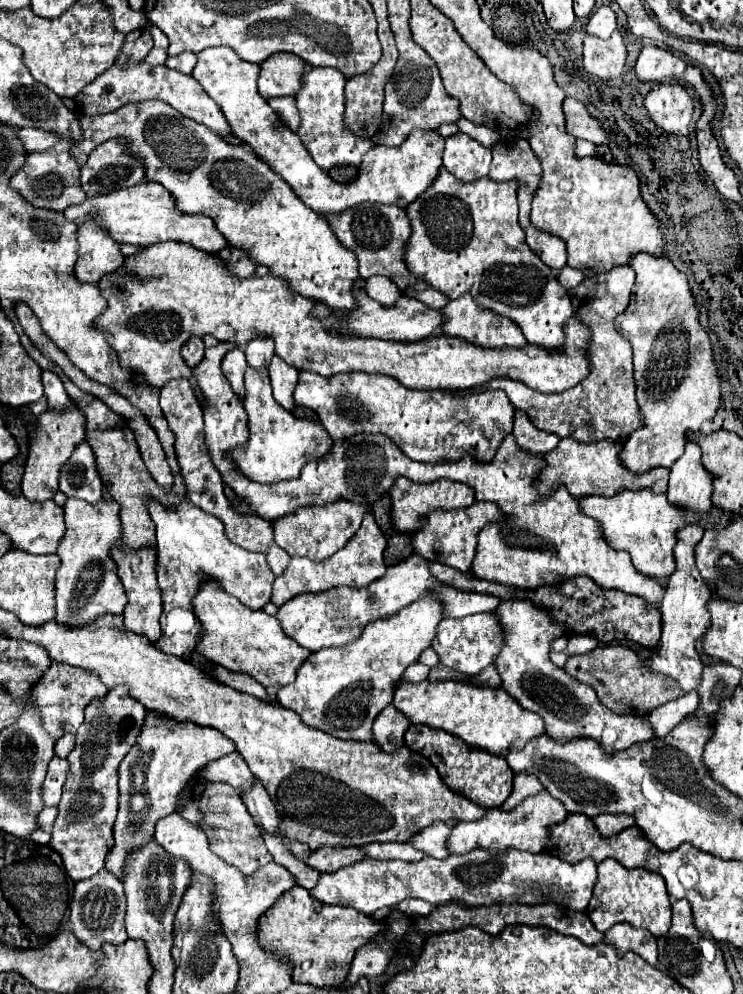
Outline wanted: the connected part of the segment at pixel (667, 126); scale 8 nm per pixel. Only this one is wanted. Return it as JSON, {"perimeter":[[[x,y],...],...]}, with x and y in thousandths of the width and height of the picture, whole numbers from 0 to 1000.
{"perimeter":[[[886,86],[869,96],[867,108],[891,132],[915,134],[931,122],[934,100],[915,86]]]}

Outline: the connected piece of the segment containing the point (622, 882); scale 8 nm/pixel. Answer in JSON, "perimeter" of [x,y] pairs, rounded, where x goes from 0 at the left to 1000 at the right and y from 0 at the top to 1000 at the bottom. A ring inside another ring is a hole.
{"perimeter":[[[816,864],[805,870],[805,886],[789,921],[810,939],[829,929],[848,929],[853,933],[872,935],[880,943],[891,943],[902,935],[902,904],[894,884],[878,876],[840,874],[826,864]]]}

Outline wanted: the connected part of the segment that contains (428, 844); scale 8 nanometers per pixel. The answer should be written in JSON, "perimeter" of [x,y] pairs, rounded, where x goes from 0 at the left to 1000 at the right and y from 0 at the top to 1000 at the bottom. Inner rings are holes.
{"perimeter":[[[587,826],[579,832],[568,834],[557,844],[555,850],[565,856],[571,856],[573,860],[581,860],[587,864],[600,864],[606,860],[603,856],[603,842],[606,842],[606,828],[598,826]]]}

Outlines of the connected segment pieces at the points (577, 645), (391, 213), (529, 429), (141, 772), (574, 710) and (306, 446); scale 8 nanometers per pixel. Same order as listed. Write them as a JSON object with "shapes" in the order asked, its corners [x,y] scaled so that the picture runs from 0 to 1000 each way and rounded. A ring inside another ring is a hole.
{"shapes":[[[[773,639],[764,643],[762,657],[764,659],[783,659],[783,657],[791,657],[794,653],[799,653],[802,649],[805,649],[805,645],[794,639]]],[[[506,204],[479,206],[479,208],[468,210],[466,214],[458,214],[452,218],[441,218],[441,224],[444,224],[450,236],[455,238],[455,242],[479,257],[482,273],[490,281],[495,281],[501,277],[517,277],[517,279],[528,281],[544,297],[563,299],[568,305],[573,305],[581,311],[592,311],[603,305],[603,301],[598,301],[595,295],[587,295],[587,291],[581,291],[579,287],[560,283],[560,279],[555,279],[555,275],[549,275],[546,267],[544,267],[544,281],[541,281],[541,265],[544,265],[541,251],[544,251],[544,244],[549,242],[549,236],[552,236],[549,218],[541,208],[506,206]]],[[[694,411],[694,418],[692,418],[692,440],[697,444],[697,448],[703,452],[711,452],[713,456],[738,456],[743,454],[754,440],[743,438],[743,436],[732,436],[727,432],[721,432],[716,428],[716,424],[708,420],[708,415],[700,415],[703,411]]],[[[199,715],[183,747],[159,774],[162,814],[153,828],[153,852],[145,858],[140,874],[164,886],[172,858],[207,844],[210,826],[237,816],[240,798],[253,788],[253,782],[312,756],[318,756],[315,745],[307,745],[307,741],[293,733],[256,725],[234,725],[215,715]]],[[[673,605],[662,615],[676,629],[676,653],[665,663],[665,671],[676,681],[676,691],[705,713],[724,717],[732,723],[735,737],[748,745],[773,741],[802,743],[816,756],[829,758],[845,754],[851,747],[867,747],[880,741],[878,731],[861,721],[829,719],[808,707],[802,695],[773,681],[764,681],[751,669],[738,665],[740,647],[759,639],[756,629],[743,627],[735,615],[727,615],[716,605]]],[[[334,369],[331,371],[331,399],[328,411],[334,415],[334,448],[323,448],[307,456],[307,462],[320,470],[320,474],[347,486],[371,486],[385,482],[398,482],[404,472],[420,464],[431,462],[447,450],[447,440],[436,432],[431,424],[420,422],[398,422],[390,413],[385,413],[371,401],[366,399],[361,371]]]]}

